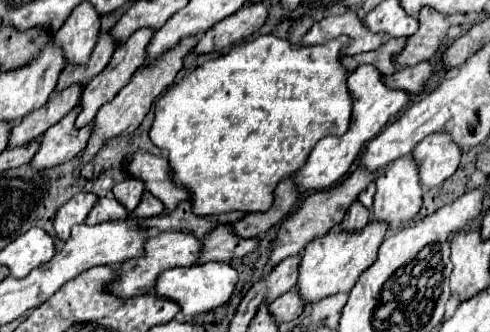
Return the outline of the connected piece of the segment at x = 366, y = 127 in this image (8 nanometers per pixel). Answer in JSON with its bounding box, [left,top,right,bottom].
[292,64,410,194]

